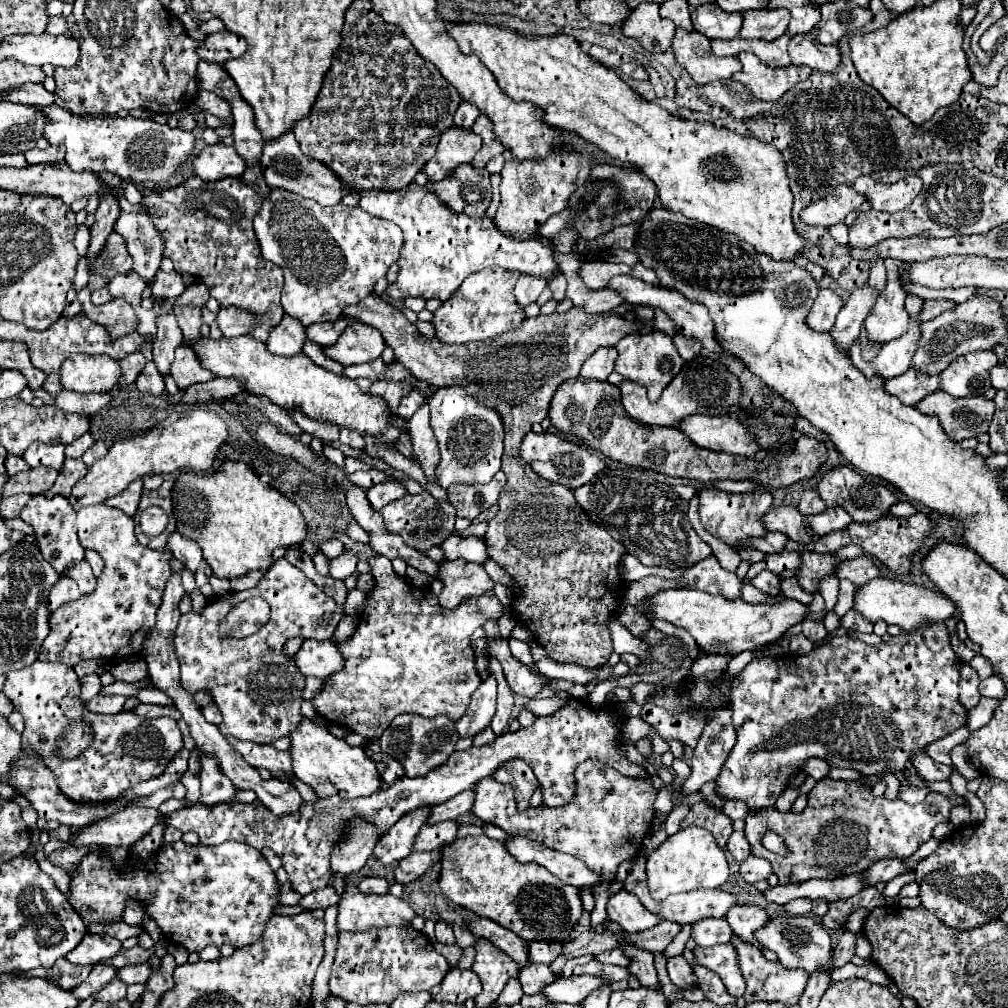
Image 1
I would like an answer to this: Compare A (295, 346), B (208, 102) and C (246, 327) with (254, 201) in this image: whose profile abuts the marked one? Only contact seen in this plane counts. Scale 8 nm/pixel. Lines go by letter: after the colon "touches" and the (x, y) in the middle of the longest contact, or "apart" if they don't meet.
A: touches (272, 326)
B: apart
C: touches (248, 309)

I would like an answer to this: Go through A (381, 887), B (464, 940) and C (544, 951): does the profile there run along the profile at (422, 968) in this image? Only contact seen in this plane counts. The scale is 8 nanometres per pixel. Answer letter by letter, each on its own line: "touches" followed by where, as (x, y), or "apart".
A: apart
B: apart
C: apart

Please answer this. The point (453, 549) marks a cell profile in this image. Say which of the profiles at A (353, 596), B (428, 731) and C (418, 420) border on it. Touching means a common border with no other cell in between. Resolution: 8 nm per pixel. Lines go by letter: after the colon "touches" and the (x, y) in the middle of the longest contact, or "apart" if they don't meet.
A: apart
B: apart
C: apart

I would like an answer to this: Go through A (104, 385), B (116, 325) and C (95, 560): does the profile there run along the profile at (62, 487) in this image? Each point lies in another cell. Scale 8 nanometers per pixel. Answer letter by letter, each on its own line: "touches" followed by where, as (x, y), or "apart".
A: apart
B: apart
C: apart

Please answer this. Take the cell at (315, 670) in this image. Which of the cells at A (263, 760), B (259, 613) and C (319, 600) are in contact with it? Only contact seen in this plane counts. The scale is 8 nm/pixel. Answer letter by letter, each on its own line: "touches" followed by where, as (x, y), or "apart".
A: apart
B: apart
C: touches (298, 668)

